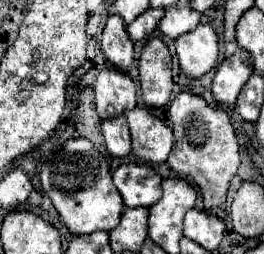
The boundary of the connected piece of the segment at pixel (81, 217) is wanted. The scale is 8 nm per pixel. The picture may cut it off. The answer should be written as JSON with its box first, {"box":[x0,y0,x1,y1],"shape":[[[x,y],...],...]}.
{"box":[41,138,123,236],"shape":[[[87,138],[69,140],[59,154],[41,168],[41,188],[59,212],[67,230],[75,236],[93,234],[97,230],[111,232],[121,220],[123,200],[111,180],[109,164]]]}

